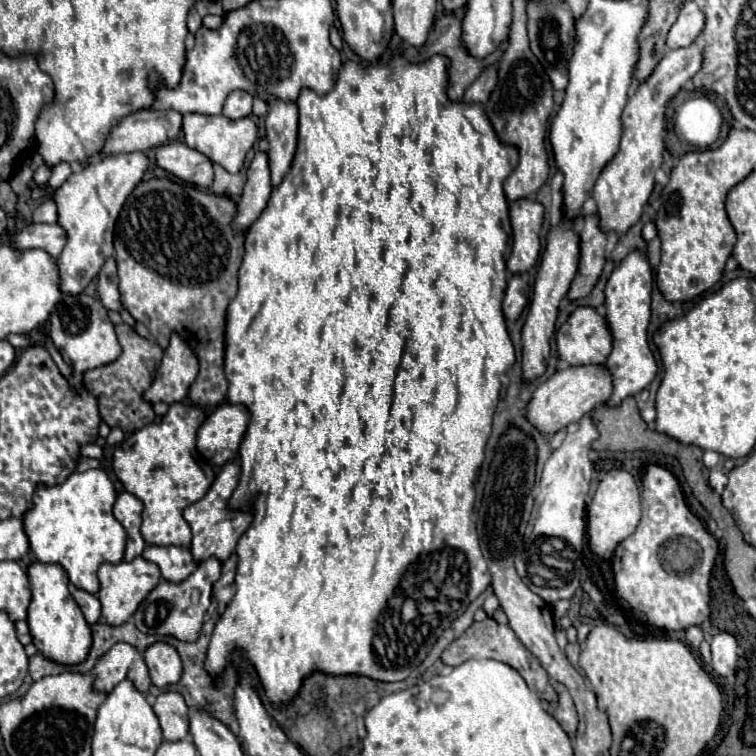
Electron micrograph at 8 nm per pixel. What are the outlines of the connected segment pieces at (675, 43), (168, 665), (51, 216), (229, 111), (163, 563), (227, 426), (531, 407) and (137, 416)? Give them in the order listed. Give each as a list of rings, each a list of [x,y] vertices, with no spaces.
[[[687,2],[681,8],[681,14],[677,18],[677,22],[671,26],[669,36],[667,36],[667,46],[671,50],[675,48],[683,48],[695,42],[695,38],[699,36],[699,32],[705,26],[705,14],[697,8],[695,2]]]
[[[155,642],[143,652],[145,664],[149,666],[151,680],[159,688],[177,684],[181,678],[181,658],[177,650],[167,642]]]
[[[53,200],[43,202],[35,212],[33,212],[33,222],[47,222],[55,224],[57,222],[57,206]]]
[[[233,90],[229,96],[227,96],[227,102],[223,106],[223,114],[227,118],[245,118],[245,116],[251,116],[251,102],[253,102],[253,96],[245,90]]]
[[[147,546],[143,558],[155,562],[169,582],[181,582],[197,568],[191,550],[183,546]]]
[[[223,402],[207,416],[197,434],[197,450],[213,466],[223,466],[237,458],[241,440],[249,424],[249,410],[243,404]]]
[[[589,364],[589,366],[569,366],[565,370],[555,372],[549,380],[539,384],[527,404],[525,418],[545,436],[551,436],[559,432],[561,428],[569,426],[571,422],[577,422],[583,414],[599,408],[601,404],[607,402],[611,396],[613,384],[611,384],[611,374],[609,370],[601,364]]]
[[[117,324],[115,332],[123,348],[121,356],[111,364],[87,370],[83,374],[83,386],[93,398],[97,398],[101,420],[111,428],[121,428],[125,434],[131,434],[155,420],[153,406],[143,398],[143,392],[151,386],[155,378],[157,366],[163,358],[163,348],[153,340],[141,338],[129,324]]]

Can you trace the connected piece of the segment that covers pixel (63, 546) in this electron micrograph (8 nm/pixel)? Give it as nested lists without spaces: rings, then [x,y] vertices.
[[[99,468],[99,470],[87,470],[87,472],[75,472],[71,474],[63,484],[45,488],[39,486],[37,492],[33,494],[33,508],[23,516],[25,524],[25,534],[29,536],[31,550],[39,562],[47,564],[61,564],[73,586],[87,590],[89,594],[99,592],[99,580],[97,580],[97,570],[103,562],[121,562],[123,552],[125,552],[125,542],[127,534],[125,528],[115,520],[113,516],[113,502],[115,502],[115,488],[109,476]]]

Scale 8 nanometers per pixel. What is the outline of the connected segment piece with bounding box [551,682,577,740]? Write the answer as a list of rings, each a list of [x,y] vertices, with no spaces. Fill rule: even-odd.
[[[551,682],[553,688],[557,690],[559,694],[559,700],[557,700],[557,708],[553,710],[553,718],[561,724],[561,728],[567,732],[567,736],[573,740],[575,738],[575,730],[577,730],[577,712],[575,712],[575,704],[567,692],[567,688],[563,684],[557,684],[557,682]]]

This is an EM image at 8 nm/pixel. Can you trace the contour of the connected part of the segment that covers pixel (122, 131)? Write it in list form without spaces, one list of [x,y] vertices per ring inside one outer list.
[[[137,110],[111,128],[105,146],[99,152],[99,158],[107,158],[111,154],[121,152],[149,150],[171,142],[181,132],[181,118],[183,116],[175,110]]]

